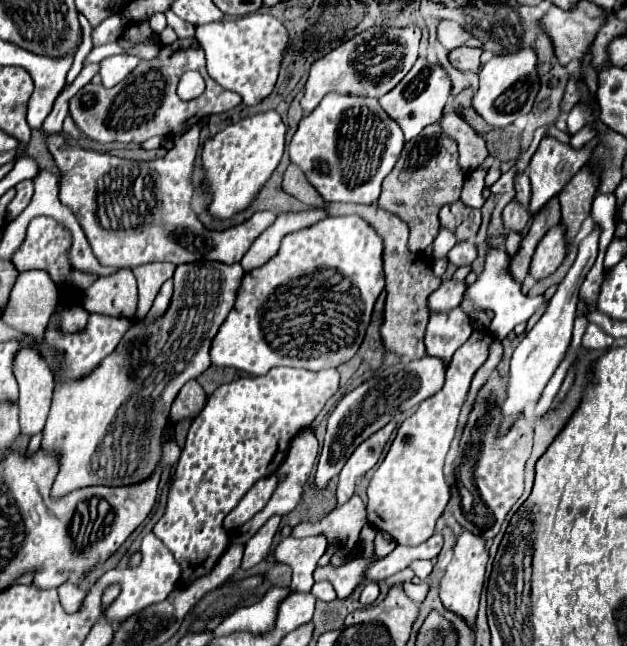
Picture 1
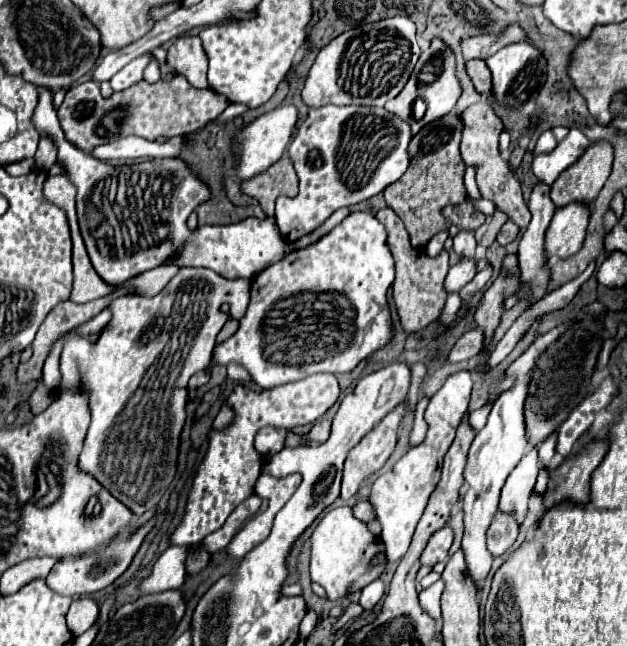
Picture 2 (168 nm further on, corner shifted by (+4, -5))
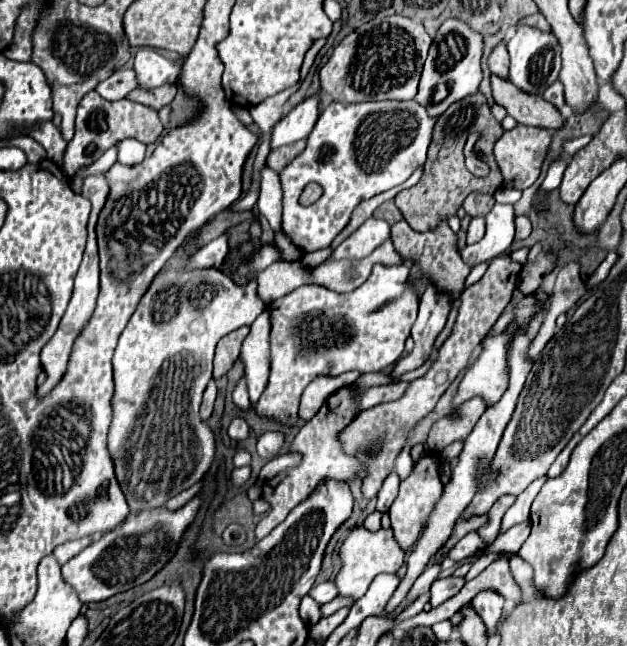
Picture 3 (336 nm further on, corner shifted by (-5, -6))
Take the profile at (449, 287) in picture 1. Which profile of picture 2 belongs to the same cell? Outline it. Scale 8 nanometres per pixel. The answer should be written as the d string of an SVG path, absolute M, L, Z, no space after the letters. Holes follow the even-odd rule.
M461 260L453 268L449 268L449 274L445 278L445 290L447 294L459 294L461 288L475 276L475 260Z

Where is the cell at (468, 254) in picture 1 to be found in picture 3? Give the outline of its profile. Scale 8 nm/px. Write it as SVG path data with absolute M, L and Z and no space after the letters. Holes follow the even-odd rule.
M474 217L474 219L470 221L468 231L466 231L466 243L472 245L472 243L480 241L482 235L484 235L484 217Z

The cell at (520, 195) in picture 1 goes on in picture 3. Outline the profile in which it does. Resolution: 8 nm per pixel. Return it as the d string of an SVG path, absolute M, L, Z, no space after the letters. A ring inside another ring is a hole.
M558 79L556 83L552 83L552 85L544 91L544 97L546 97L550 103L558 105L558 109L564 107L564 87L562 87L560 79Z

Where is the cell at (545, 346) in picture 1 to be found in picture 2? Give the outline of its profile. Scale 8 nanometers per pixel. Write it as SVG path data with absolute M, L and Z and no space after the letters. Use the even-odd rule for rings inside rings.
M533 368L513 384L513 388L509 388L505 394L501 394L495 404L493 410L489 414L489 420L485 424L483 430L477 432L471 450L469 450L469 458L467 458L467 466L465 466L465 480L469 484L469 490L465 494L465 536L463 536L463 552L467 558L467 568L469 568L469 576L475 580L475 584L479 584L481 578L487 576L493 556L487 552L485 548L485 530L491 522L493 512L497 510L499 504L499 494L501 488L507 480L507 476L511 474L511 470L517 466L517 462L521 460L525 448L527 448L527 438L525 438L525 398L529 394L529 378L533 374Z

